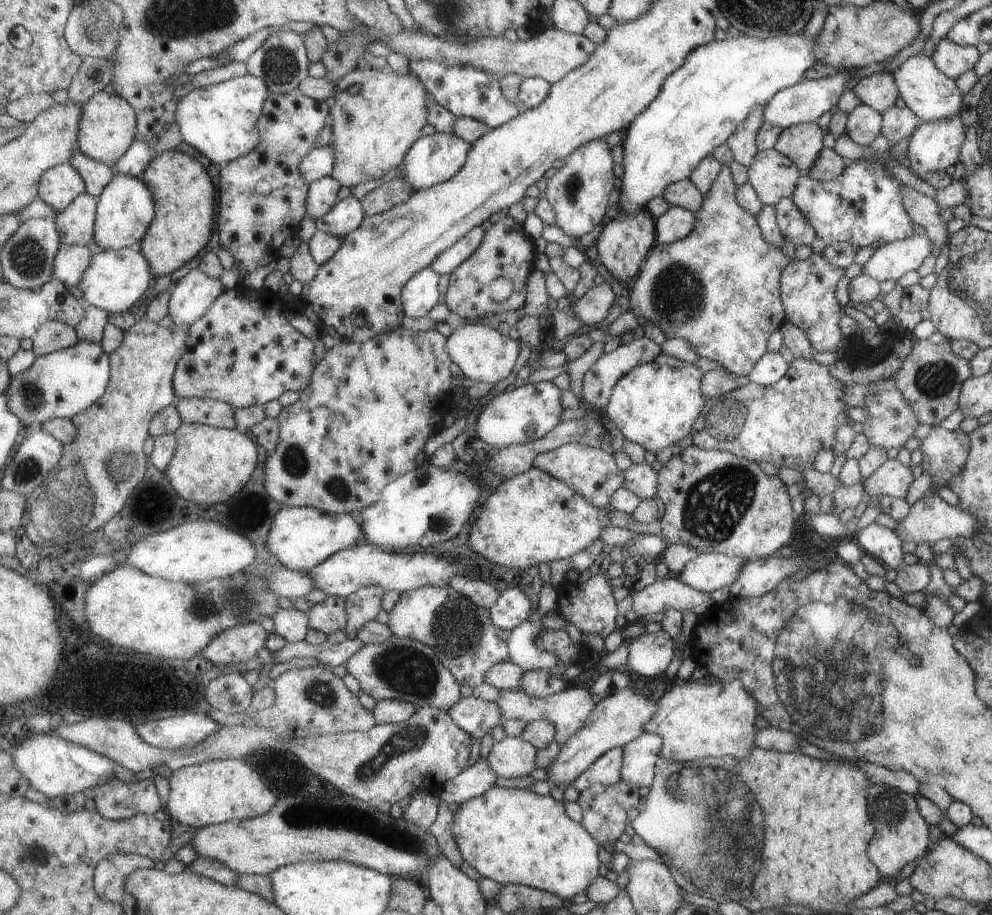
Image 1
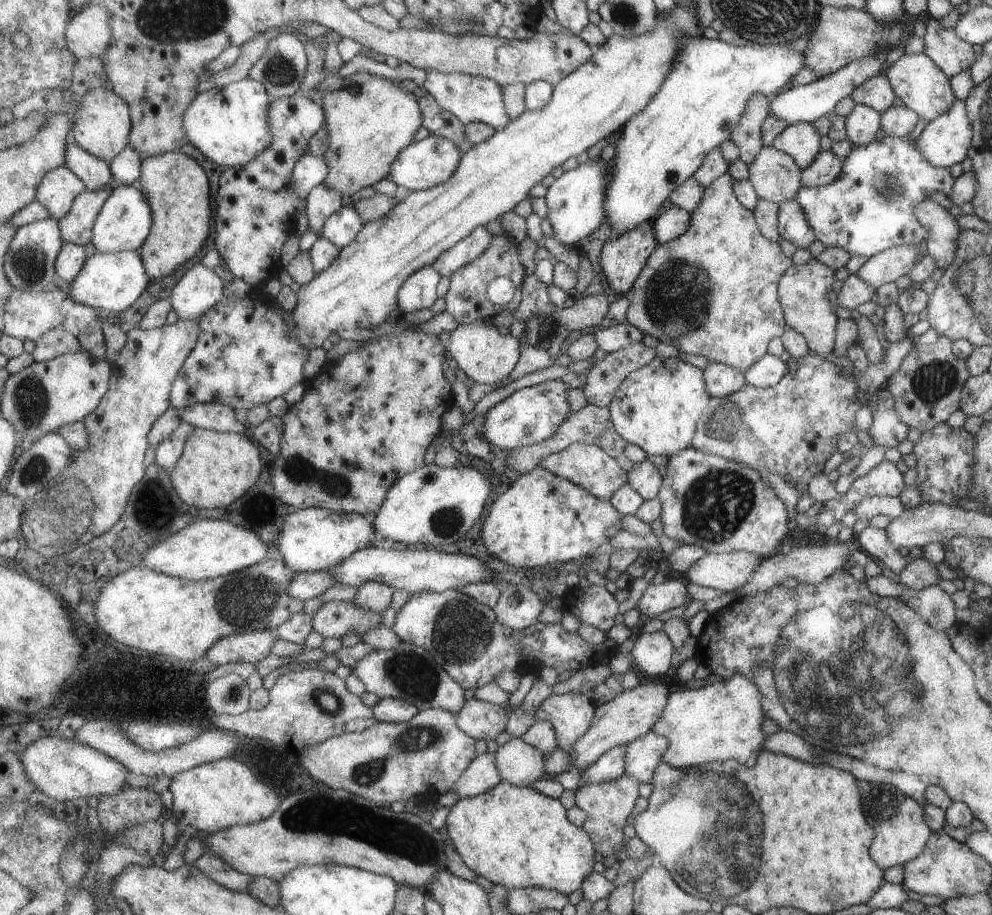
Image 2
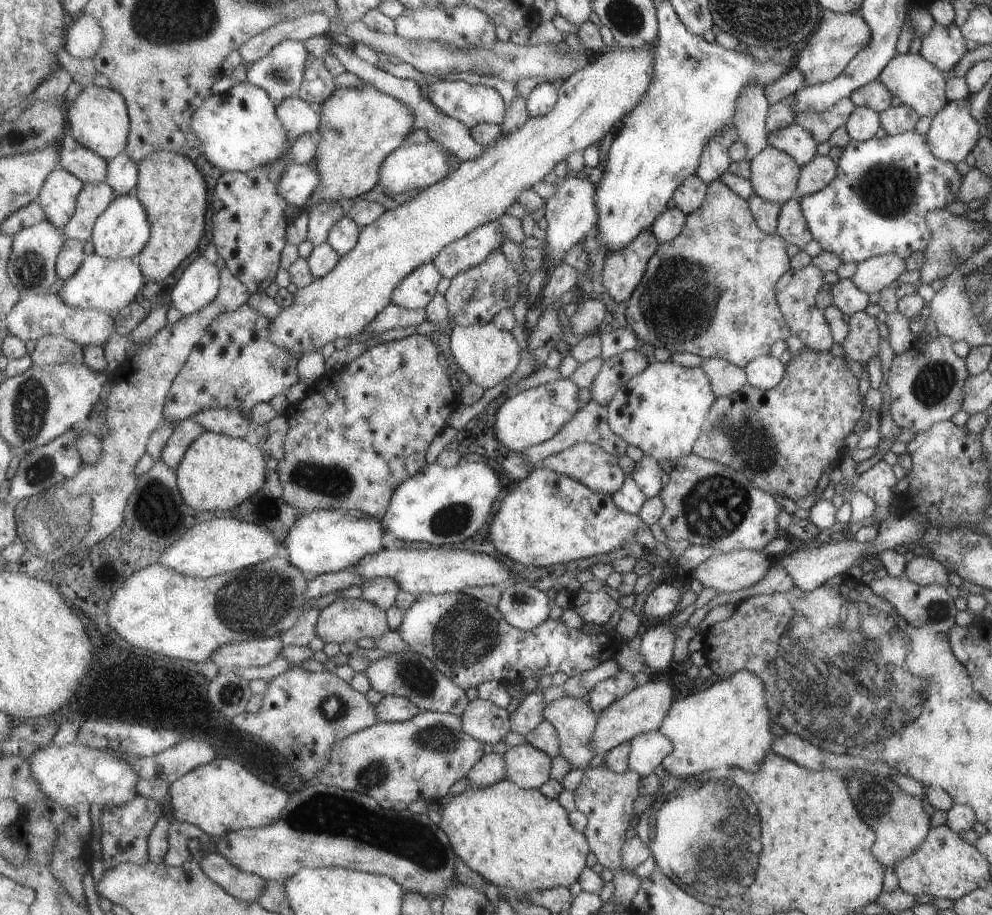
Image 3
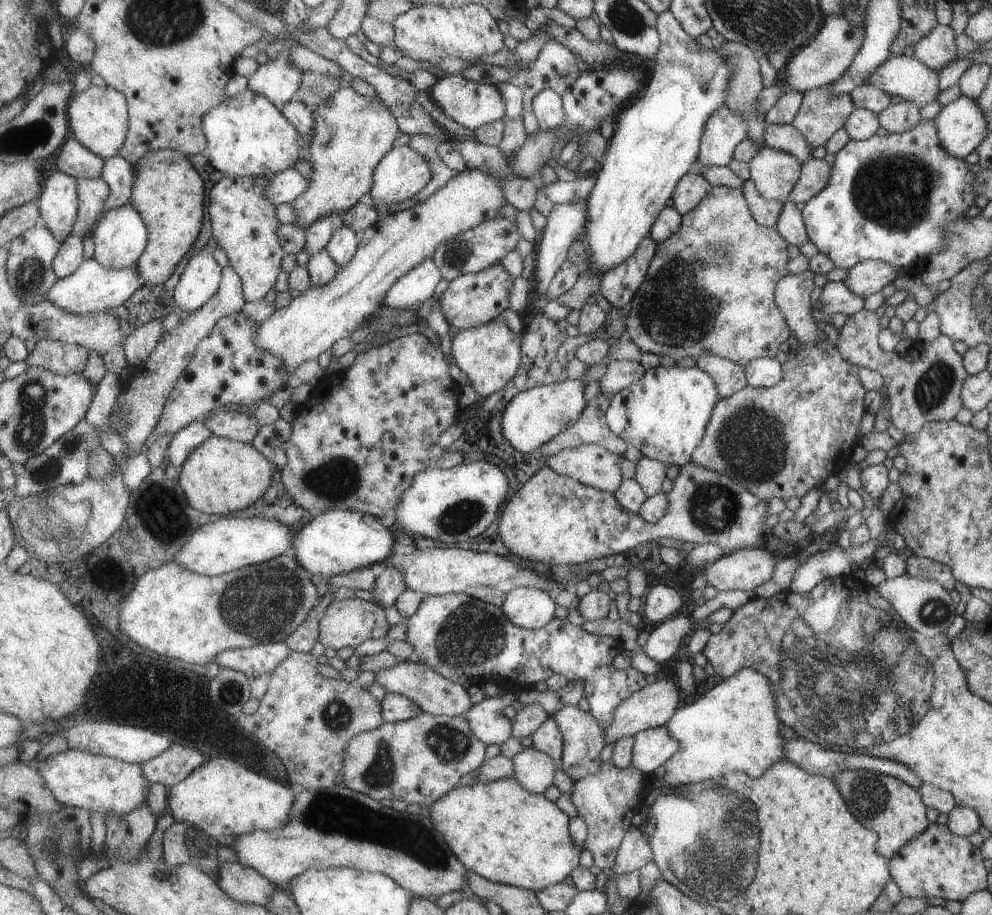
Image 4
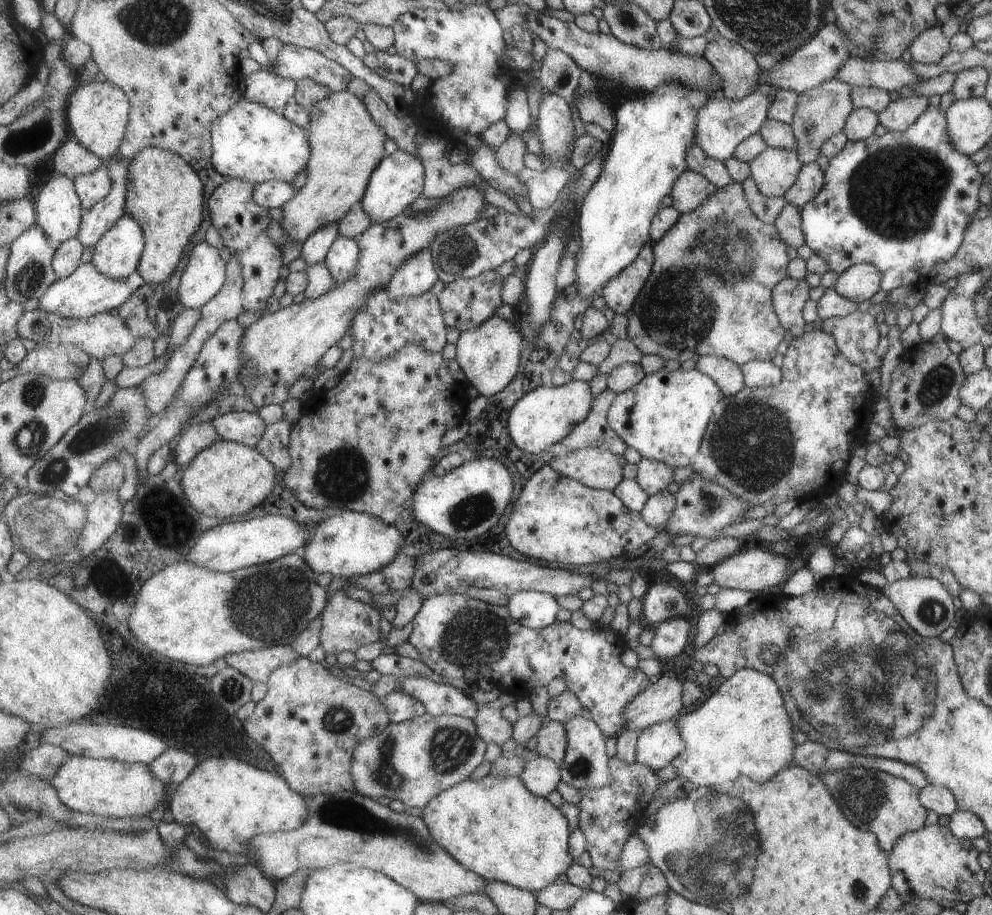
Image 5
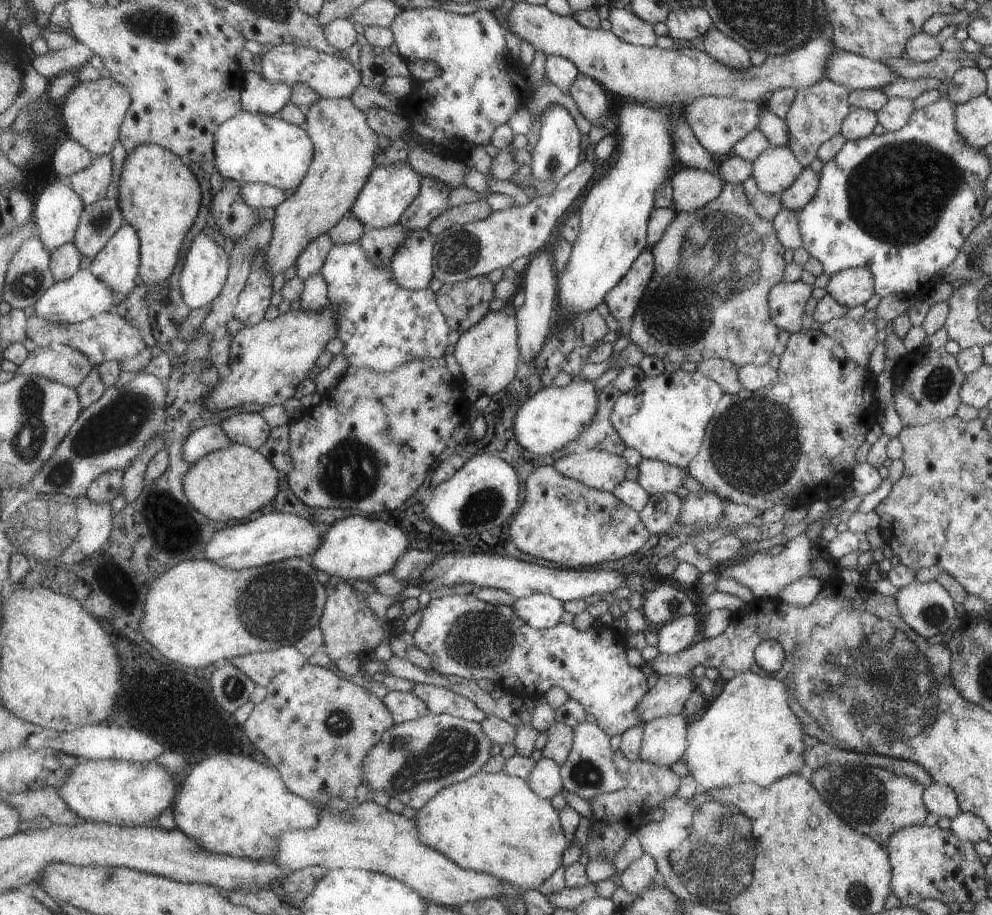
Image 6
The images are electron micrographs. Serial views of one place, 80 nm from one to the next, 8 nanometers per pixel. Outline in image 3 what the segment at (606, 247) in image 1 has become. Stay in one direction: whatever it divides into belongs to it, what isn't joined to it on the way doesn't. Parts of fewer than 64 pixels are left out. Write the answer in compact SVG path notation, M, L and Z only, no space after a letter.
M645 230L618 253L605 254L599 289L615 302L626 301L642 280L647 261L656 253L655 248L658 248L655 238Z

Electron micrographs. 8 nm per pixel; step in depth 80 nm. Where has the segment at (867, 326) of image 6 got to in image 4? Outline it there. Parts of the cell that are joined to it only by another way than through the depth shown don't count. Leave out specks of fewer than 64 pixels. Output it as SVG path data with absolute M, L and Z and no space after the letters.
M858 310L846 316L844 324L835 336L839 354L852 365L863 366L876 370L883 378L883 385L887 388L890 422L895 428L899 428L905 435L917 432L926 422L948 421L953 419L962 406L961 390L963 381L968 377L967 371L962 365L962 356L954 350L953 341L945 335L936 336L931 342L917 344L917 359L915 360L915 348L911 346L902 355L895 352L885 352L877 345L877 333L879 332L878 317L873 311Z

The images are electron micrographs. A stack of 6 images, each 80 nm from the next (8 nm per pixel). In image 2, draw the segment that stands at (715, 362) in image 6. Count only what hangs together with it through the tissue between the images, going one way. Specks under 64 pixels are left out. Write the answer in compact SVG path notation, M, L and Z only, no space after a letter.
M708 361L702 377L709 398L725 398L745 384L742 372L720 362Z

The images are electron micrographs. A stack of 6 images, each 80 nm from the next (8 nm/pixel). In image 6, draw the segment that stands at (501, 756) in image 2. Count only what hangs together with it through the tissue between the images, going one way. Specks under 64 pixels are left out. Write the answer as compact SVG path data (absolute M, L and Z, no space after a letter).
M543 756L537 759L534 773L528 778L532 789L541 798L551 800L564 788L564 778L561 774L561 765L555 759Z

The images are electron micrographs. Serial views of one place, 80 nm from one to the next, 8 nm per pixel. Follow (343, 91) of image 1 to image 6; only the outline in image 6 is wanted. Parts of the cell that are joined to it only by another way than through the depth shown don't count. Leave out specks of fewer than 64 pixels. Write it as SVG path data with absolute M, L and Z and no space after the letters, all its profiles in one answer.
M319 99L307 109L306 128L314 142L315 158L310 172L303 179L295 193L288 196L275 208L274 233L272 241L266 250L268 270L274 277L287 272L291 266L296 266L307 246L322 234L328 233L343 217L352 210L359 193L365 188L370 174L376 168L377 134L369 128L367 114L353 107L350 99Z

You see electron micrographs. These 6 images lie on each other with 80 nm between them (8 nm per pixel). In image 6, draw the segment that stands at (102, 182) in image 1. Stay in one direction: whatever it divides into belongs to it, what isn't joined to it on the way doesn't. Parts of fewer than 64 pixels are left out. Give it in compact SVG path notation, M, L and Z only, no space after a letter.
M71 137L63 138L53 153L55 170L64 179L85 170L95 160L94 154L82 142Z

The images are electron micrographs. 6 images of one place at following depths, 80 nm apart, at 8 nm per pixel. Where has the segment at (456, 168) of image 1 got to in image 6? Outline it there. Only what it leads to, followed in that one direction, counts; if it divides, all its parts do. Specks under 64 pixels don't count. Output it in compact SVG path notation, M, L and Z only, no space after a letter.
M409 163L377 167L373 169L365 188L352 206L353 214L365 225L367 231L390 227L400 222L402 214L418 197L421 187L422 176Z

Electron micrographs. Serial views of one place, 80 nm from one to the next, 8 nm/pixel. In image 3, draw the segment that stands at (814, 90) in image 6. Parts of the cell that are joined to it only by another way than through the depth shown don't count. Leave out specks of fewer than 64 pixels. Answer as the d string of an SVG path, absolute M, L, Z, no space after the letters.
M843 97L821 113L817 111L797 113L794 116L794 123L806 130L818 144L826 141L838 126L845 124L854 107L849 97Z

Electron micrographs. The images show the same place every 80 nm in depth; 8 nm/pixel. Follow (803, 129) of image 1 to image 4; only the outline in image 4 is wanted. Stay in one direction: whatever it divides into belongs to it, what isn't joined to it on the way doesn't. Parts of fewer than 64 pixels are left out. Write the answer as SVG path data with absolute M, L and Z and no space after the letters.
M765 122L762 142L764 146L787 151L803 162L810 155L810 146L803 135L793 125L776 125Z

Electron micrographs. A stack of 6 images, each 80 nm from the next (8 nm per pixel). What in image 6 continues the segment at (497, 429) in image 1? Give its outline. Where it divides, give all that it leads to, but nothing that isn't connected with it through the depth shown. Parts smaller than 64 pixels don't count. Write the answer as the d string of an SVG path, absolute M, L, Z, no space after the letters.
M593 381L544 388L523 403L515 419L517 438L529 452L551 454L579 438L591 426L598 413L599 401L600 395Z

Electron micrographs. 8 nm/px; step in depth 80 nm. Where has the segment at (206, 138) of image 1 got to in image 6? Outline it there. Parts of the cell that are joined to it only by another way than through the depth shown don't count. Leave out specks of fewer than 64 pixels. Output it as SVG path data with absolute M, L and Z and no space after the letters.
M243 110L224 122L215 137L215 164L226 178L247 183L265 183L283 190L302 184L315 158L315 147L306 126L295 126L274 115Z

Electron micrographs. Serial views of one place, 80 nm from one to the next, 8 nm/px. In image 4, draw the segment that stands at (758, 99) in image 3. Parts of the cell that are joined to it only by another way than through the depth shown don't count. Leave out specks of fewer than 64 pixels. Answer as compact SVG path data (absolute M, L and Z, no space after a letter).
M725 39L714 45L712 50L722 56L722 60L726 61L726 66L730 70L730 77L726 82L724 105L730 111L737 113L746 122L746 138L749 137L750 141L755 141L759 148L763 147L762 136L765 130L765 120L763 115L756 110L758 94L762 90L756 53L742 44L729 42Z

